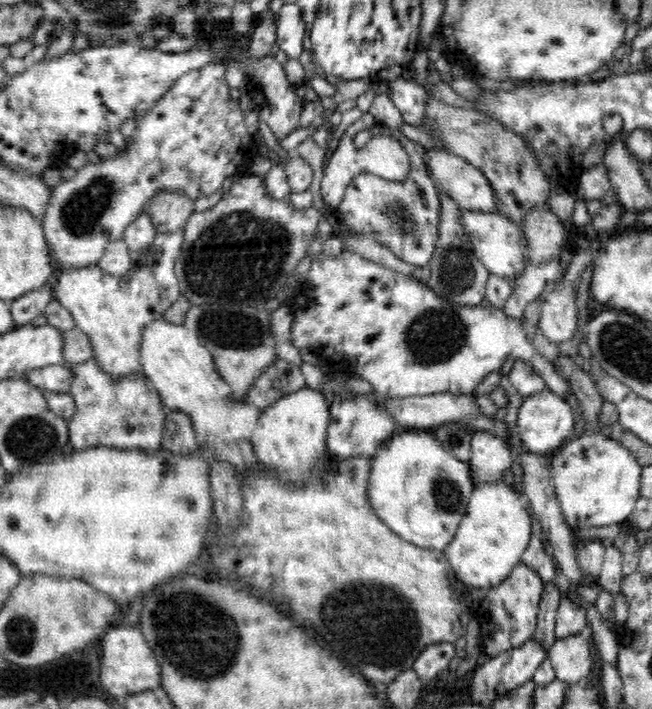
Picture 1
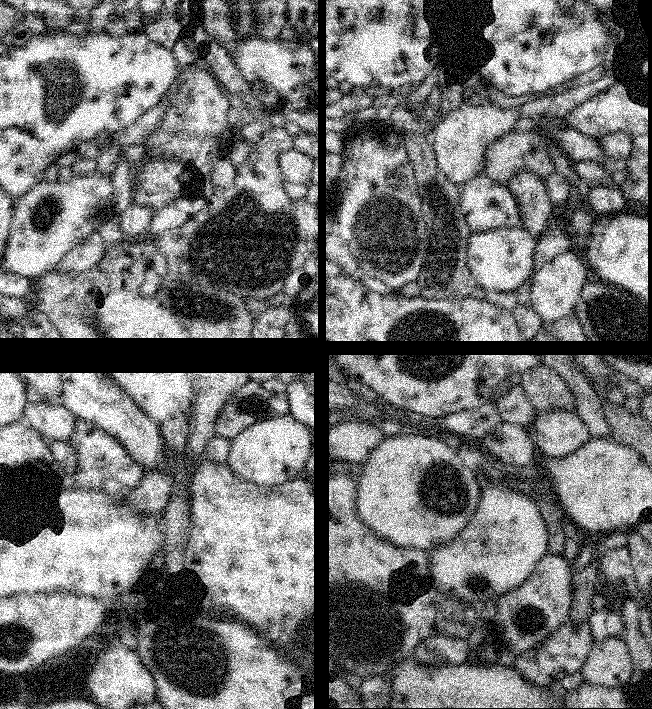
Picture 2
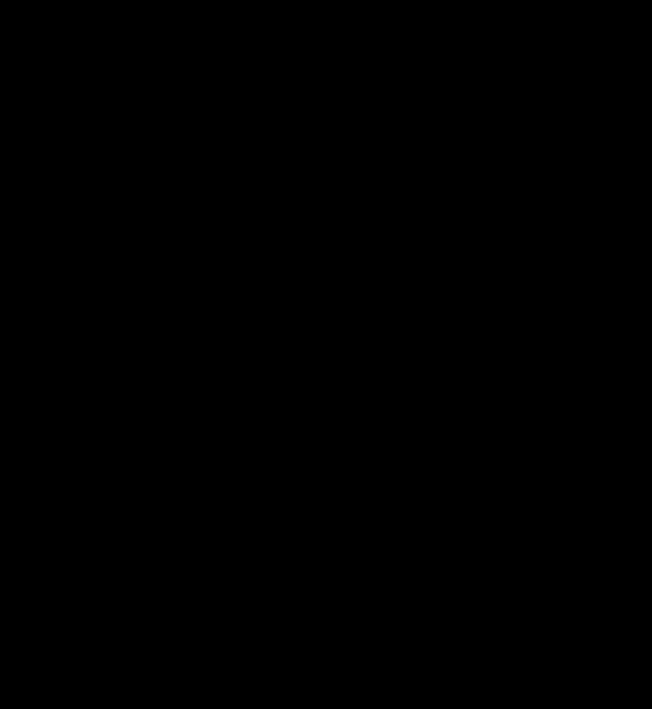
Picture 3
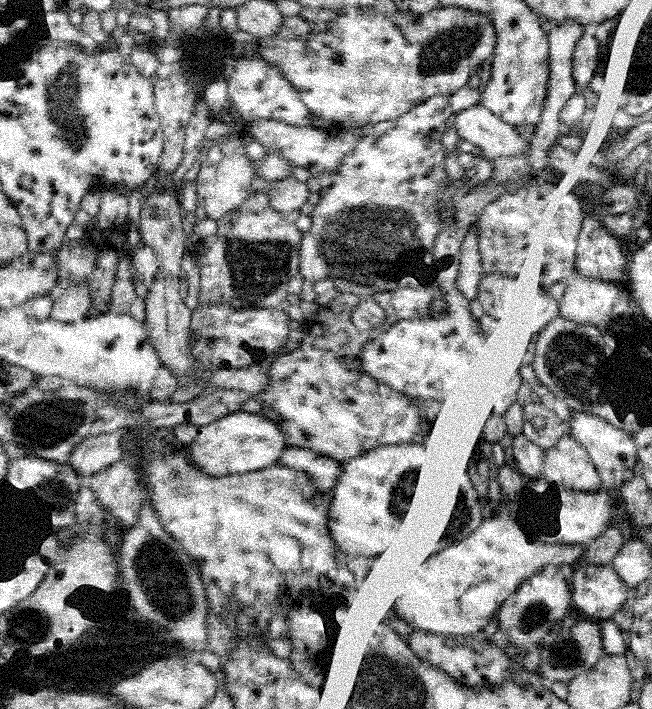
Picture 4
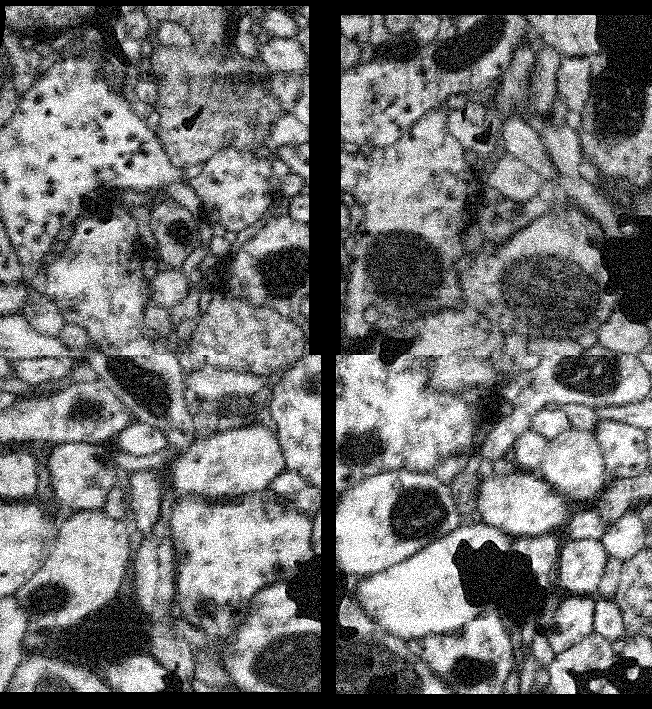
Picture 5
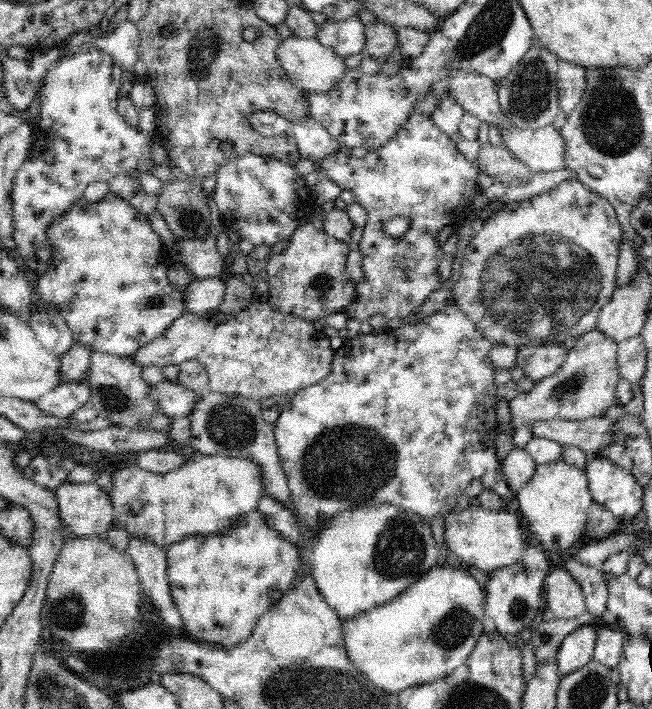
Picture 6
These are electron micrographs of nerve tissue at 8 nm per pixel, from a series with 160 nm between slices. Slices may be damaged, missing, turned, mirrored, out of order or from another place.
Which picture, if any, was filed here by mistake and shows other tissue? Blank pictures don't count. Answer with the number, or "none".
none

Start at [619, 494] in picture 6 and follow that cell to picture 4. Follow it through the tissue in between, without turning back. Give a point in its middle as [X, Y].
[613, 451]

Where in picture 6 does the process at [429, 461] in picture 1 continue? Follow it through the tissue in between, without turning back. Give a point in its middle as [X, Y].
[365, 558]

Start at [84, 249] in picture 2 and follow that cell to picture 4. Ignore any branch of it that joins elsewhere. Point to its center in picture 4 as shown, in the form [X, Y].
[73, 306]

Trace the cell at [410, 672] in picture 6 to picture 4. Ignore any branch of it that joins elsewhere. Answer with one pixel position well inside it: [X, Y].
[457, 591]

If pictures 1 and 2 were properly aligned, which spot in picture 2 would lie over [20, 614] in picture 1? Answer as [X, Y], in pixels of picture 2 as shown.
[1, 615]

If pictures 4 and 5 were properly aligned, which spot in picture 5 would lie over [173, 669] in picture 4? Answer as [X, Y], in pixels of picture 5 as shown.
[144, 650]

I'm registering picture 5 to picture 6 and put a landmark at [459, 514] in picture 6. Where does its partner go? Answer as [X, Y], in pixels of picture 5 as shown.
[471, 495]

